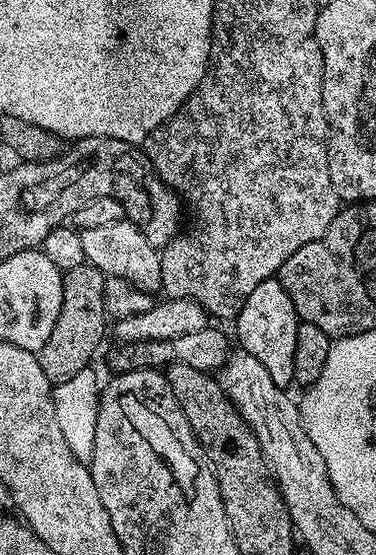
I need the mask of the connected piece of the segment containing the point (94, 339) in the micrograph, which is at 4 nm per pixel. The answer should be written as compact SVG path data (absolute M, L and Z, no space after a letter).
M86 262L75 265L75 269L64 272L63 305L59 309L59 321L55 321L55 329L51 329L51 337L47 337L47 345L36 352L39 365L43 365L43 373L47 373L49 382L56 385L63 381L71 381L75 373L79 373L94 361L93 354L105 335L105 281L106 274L95 264Z

